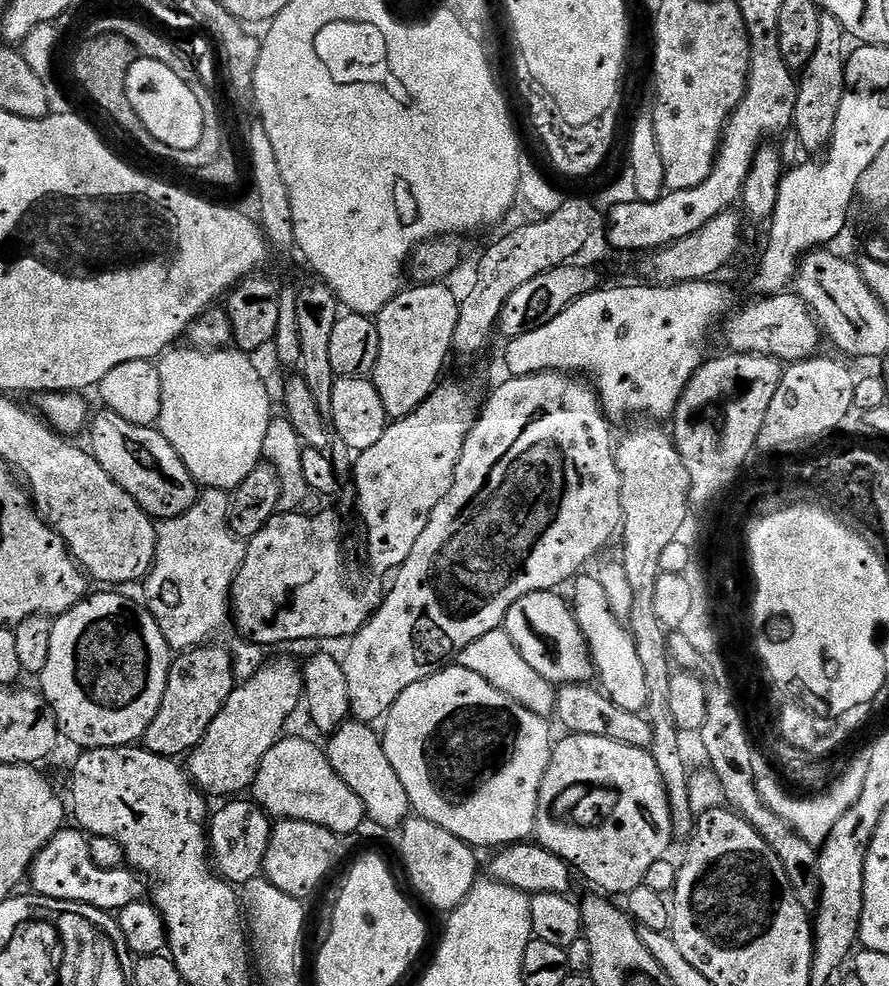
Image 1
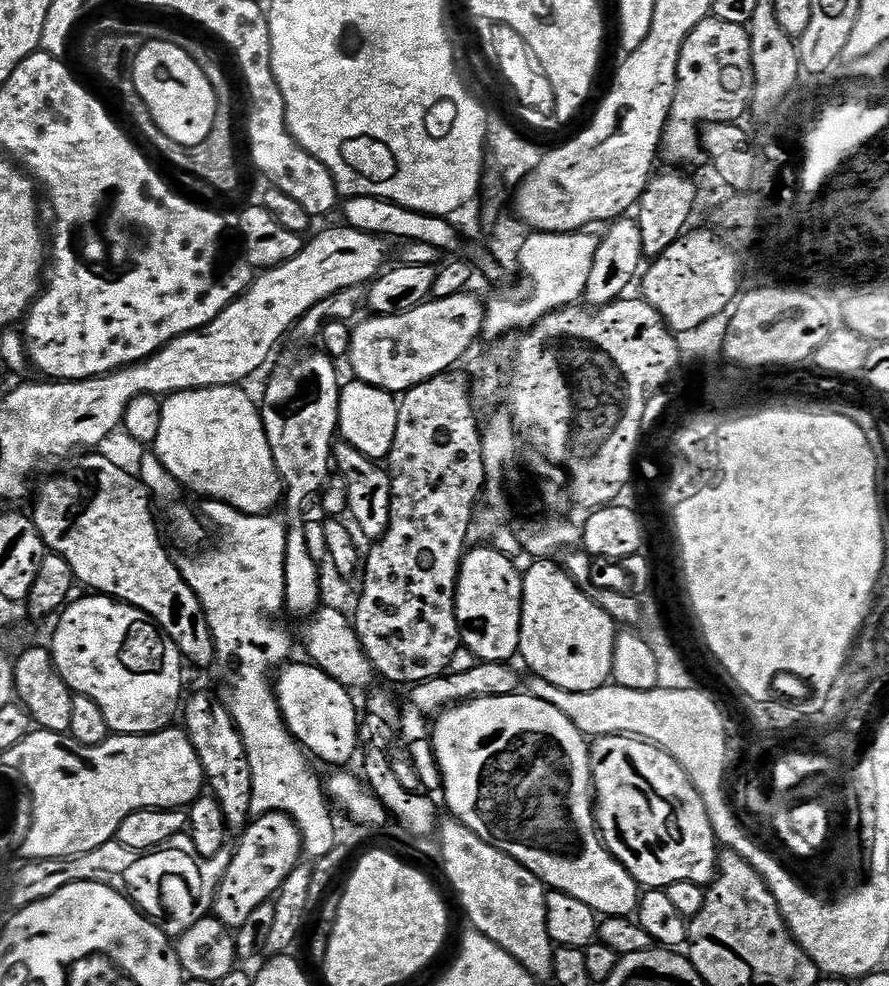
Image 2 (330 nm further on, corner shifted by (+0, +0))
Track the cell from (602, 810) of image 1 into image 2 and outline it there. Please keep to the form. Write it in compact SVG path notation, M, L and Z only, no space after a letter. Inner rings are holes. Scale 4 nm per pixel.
M629 735L597 736L591 741L590 755L592 757L592 790L594 793L594 807L596 809L596 827L605 847L617 861L628 871L641 889L666 890L674 882L690 881L701 886L709 885L717 873L717 859L719 847L713 832L708 810L703 804L702 796L683 766L668 752L644 739L633 738Z

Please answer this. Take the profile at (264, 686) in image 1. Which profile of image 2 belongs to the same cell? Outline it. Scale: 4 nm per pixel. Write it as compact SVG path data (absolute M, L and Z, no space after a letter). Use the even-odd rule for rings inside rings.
M169 726L163 732L151 732L148 736L112 734L96 748L87 748L58 732L29 732L11 751L11 755L22 762L22 774L32 792L36 792L36 828L32 828L24 852L28 852L28 856L54 856L58 860L84 856L104 843L115 841L118 826L122 826L130 814L184 810L195 803L205 791L205 774L188 733L183 727L176 727Z

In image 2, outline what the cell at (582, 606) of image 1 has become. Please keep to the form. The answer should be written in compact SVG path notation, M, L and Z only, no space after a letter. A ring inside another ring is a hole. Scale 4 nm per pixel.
M536 560L529 563L530 566L523 573L524 577L524 601L522 602L522 622L520 623L520 651L519 659L524 659L524 664L529 668L533 677L540 677L546 682L553 683L554 686L561 687L562 690L570 692L588 692L598 690L612 680L612 667L614 666L614 646L618 635L618 625L612 620L606 610L602 610L593 602L586 593L571 579L565 569L559 563L549 560Z

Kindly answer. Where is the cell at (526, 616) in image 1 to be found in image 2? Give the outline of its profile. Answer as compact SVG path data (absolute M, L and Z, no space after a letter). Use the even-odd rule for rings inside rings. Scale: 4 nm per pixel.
M491 546L473 547L460 561L460 581L456 583L456 621L460 627L460 642L469 648L477 661L508 662L520 651L520 623L524 601L524 577L515 568L514 560Z

